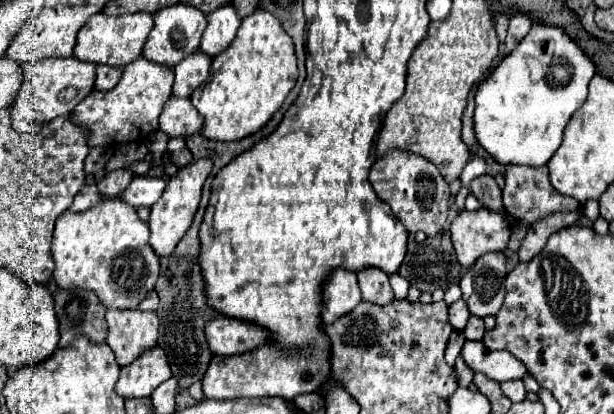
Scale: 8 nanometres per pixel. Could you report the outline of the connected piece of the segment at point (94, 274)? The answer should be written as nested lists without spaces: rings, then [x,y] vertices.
[[[121,198],[101,200],[97,206],[85,212],[65,210],[57,218],[51,252],[55,260],[55,270],[53,270],[55,282],[61,288],[79,286],[95,290],[107,308],[137,308],[139,302],[145,298],[145,294],[151,288],[155,288],[159,276],[159,256],[153,254],[153,248],[149,248],[149,226],[141,222],[137,210],[131,204],[125,204],[125,200]]]

